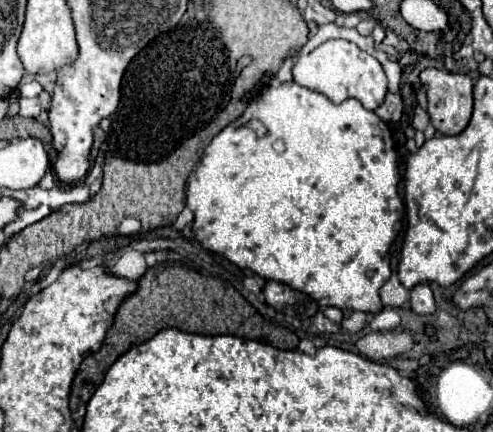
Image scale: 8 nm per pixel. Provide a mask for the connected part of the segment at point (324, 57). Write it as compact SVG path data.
M334 39L330 43L322 43L308 55L300 55L294 69L294 81L306 89L318 91L326 95L332 103L342 103L348 97L358 99L368 111L376 111L384 103L384 95L388 93L388 79L382 71L382 65L358 45L346 39Z

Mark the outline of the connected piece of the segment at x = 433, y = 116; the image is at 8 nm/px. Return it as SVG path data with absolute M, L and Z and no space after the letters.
M424 69L420 81L428 95L428 115L436 131L444 135L458 135L466 129L472 115L472 79L464 73L450 73L440 69Z

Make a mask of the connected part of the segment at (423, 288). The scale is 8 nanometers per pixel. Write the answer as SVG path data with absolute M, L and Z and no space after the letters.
M420 283L416 285L412 291L412 309L420 315L430 315L434 313L434 297L432 297L432 289L426 285L426 283Z

